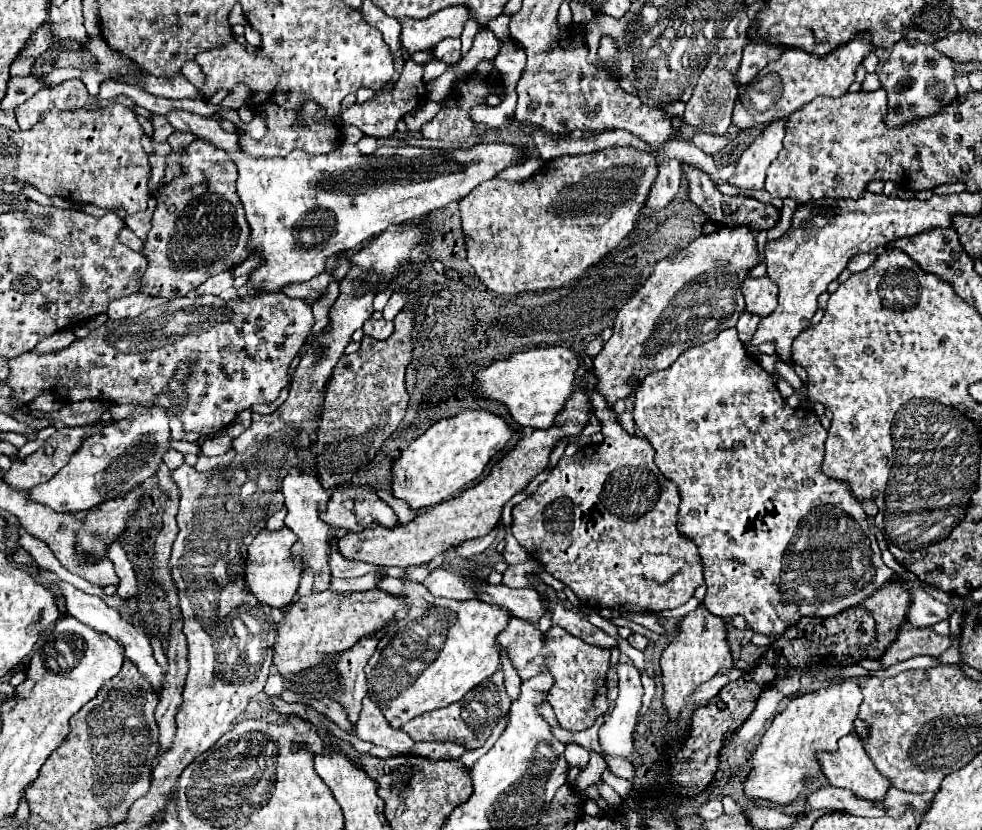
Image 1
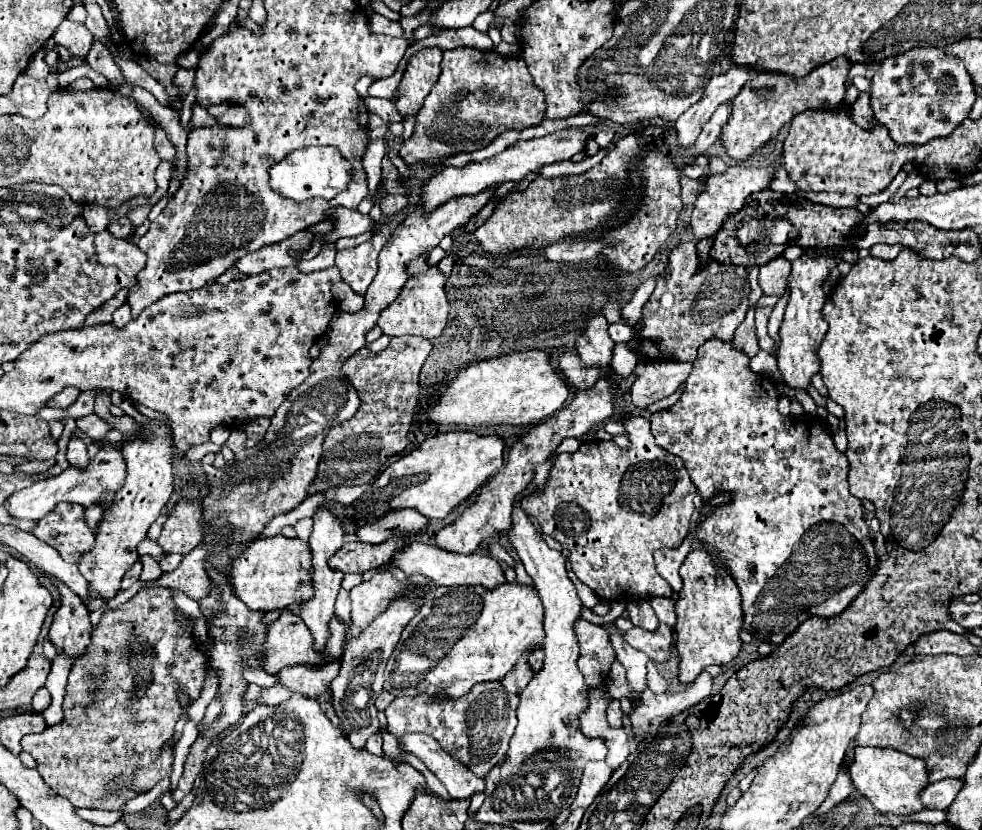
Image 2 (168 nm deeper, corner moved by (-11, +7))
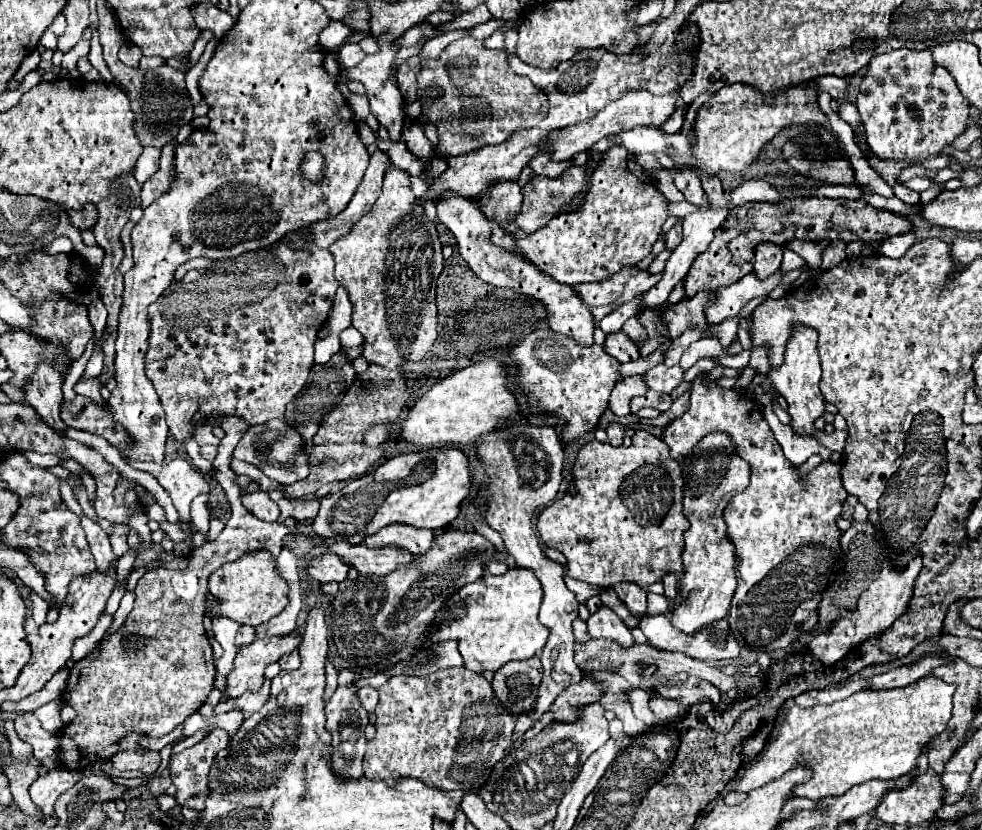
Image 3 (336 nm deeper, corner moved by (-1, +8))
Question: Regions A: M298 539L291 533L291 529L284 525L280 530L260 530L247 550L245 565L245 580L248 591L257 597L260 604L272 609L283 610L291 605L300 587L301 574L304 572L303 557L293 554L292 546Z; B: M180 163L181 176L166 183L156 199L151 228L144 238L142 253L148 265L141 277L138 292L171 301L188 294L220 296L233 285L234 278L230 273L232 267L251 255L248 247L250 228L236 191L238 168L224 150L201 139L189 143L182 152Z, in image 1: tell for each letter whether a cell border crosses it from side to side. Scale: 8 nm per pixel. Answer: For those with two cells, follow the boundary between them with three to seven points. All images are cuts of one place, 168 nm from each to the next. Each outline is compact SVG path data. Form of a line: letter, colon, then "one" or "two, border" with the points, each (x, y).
A: one
B: two, border (229, 271), (220, 271), (207, 277), (192, 291), (193, 293)

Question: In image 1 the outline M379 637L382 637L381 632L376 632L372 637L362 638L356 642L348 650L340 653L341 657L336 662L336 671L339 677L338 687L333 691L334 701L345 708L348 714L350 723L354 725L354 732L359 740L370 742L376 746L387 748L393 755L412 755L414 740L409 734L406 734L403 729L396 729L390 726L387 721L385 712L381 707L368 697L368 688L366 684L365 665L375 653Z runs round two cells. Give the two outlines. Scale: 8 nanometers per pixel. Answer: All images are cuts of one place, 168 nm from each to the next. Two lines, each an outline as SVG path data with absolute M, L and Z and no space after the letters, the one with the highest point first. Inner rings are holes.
M376 632L376 634L372 637L362 638L362 640L356 642L351 648L340 653L341 657L338 662L336 662L336 671L339 677L339 684L332 694L334 701L337 701L338 704L345 708L345 711L348 714L350 723L352 723L352 725L357 723L363 698L368 697L368 688L364 669L367 661L369 661L372 654L375 653L379 637L382 637L381 632Z
M371 697L363 698L354 732L359 740L387 748L393 755L412 755L414 740L403 729L390 726L385 712Z

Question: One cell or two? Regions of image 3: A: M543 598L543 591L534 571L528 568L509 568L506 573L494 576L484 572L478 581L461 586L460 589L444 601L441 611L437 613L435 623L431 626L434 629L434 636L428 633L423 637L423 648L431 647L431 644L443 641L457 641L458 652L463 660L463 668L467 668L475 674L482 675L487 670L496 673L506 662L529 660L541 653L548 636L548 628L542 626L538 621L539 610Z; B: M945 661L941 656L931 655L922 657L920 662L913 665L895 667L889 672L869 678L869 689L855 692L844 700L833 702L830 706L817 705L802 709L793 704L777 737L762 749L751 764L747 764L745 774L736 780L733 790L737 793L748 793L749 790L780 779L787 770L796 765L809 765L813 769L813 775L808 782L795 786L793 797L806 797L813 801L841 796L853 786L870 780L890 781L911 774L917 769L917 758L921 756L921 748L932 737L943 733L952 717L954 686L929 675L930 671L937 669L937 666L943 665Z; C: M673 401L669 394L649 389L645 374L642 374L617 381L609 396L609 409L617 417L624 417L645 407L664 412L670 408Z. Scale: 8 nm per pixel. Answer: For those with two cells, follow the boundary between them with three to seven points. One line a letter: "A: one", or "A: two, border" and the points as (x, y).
A: one
B: two, border (928, 675), (900, 687), (869, 690)
C: two, border (649, 389), (642, 395), (635, 396), (630, 401), (631, 412)

